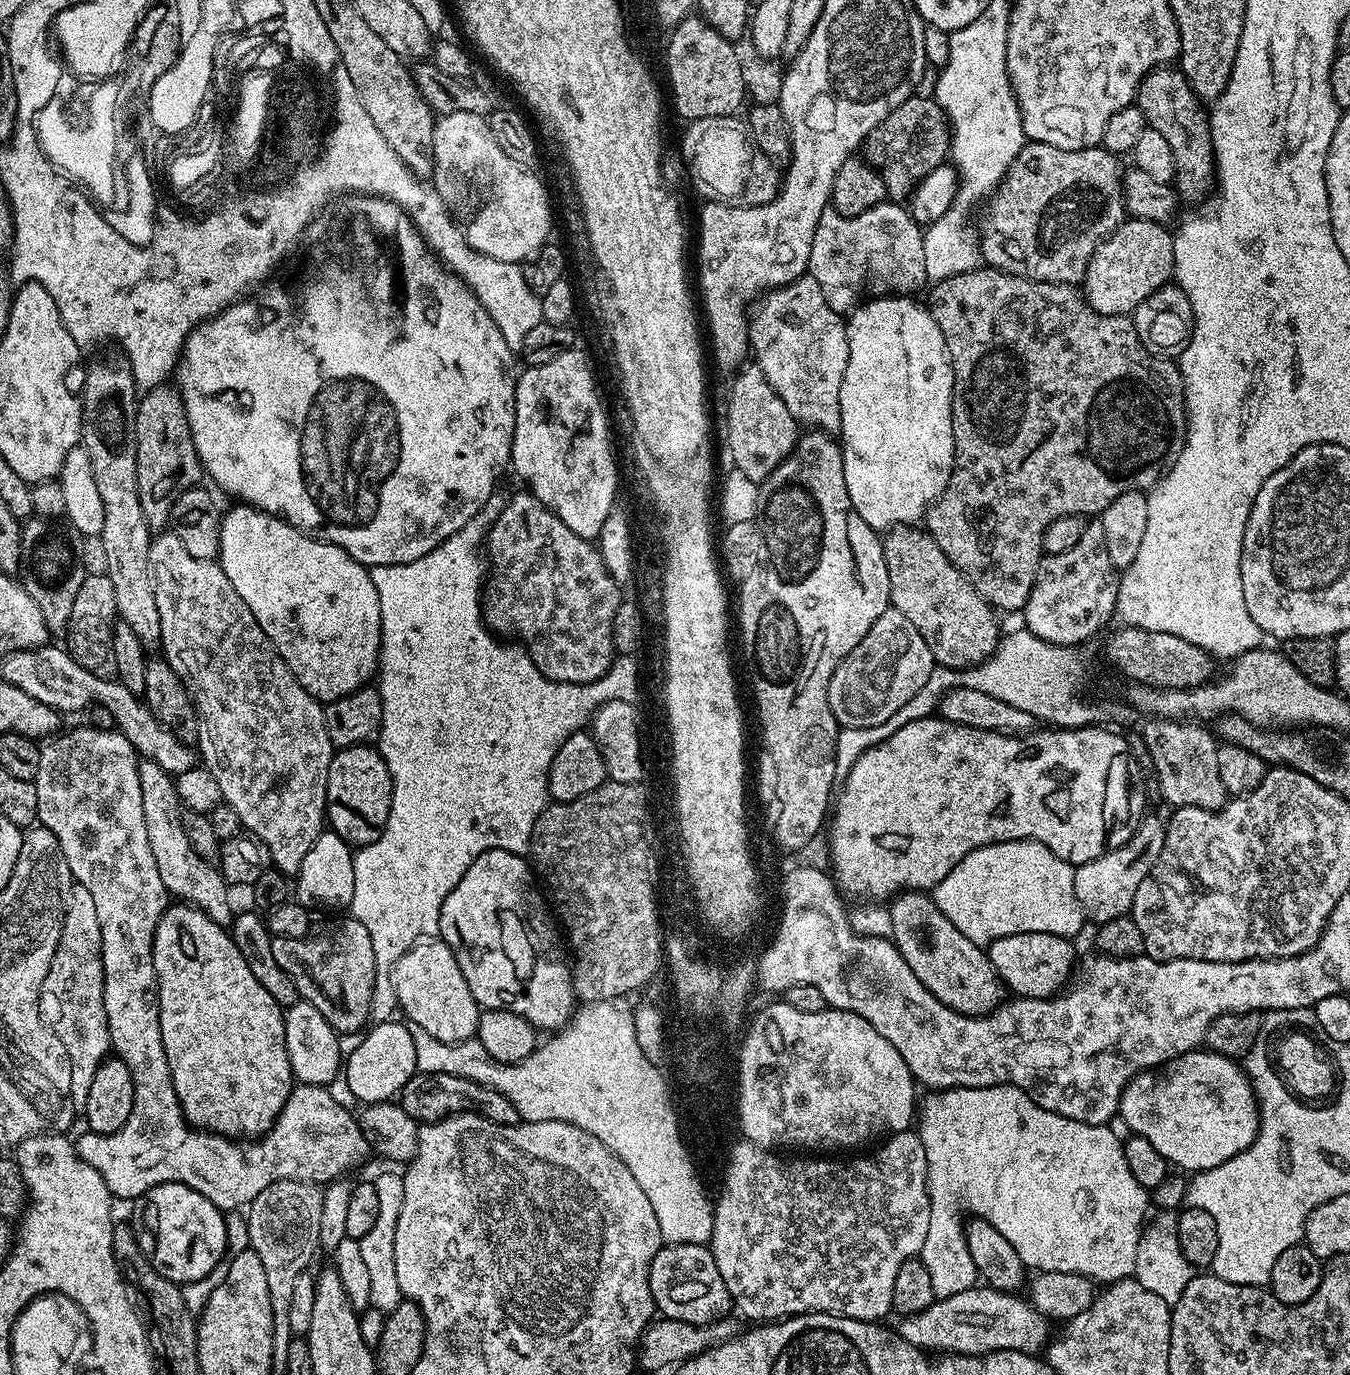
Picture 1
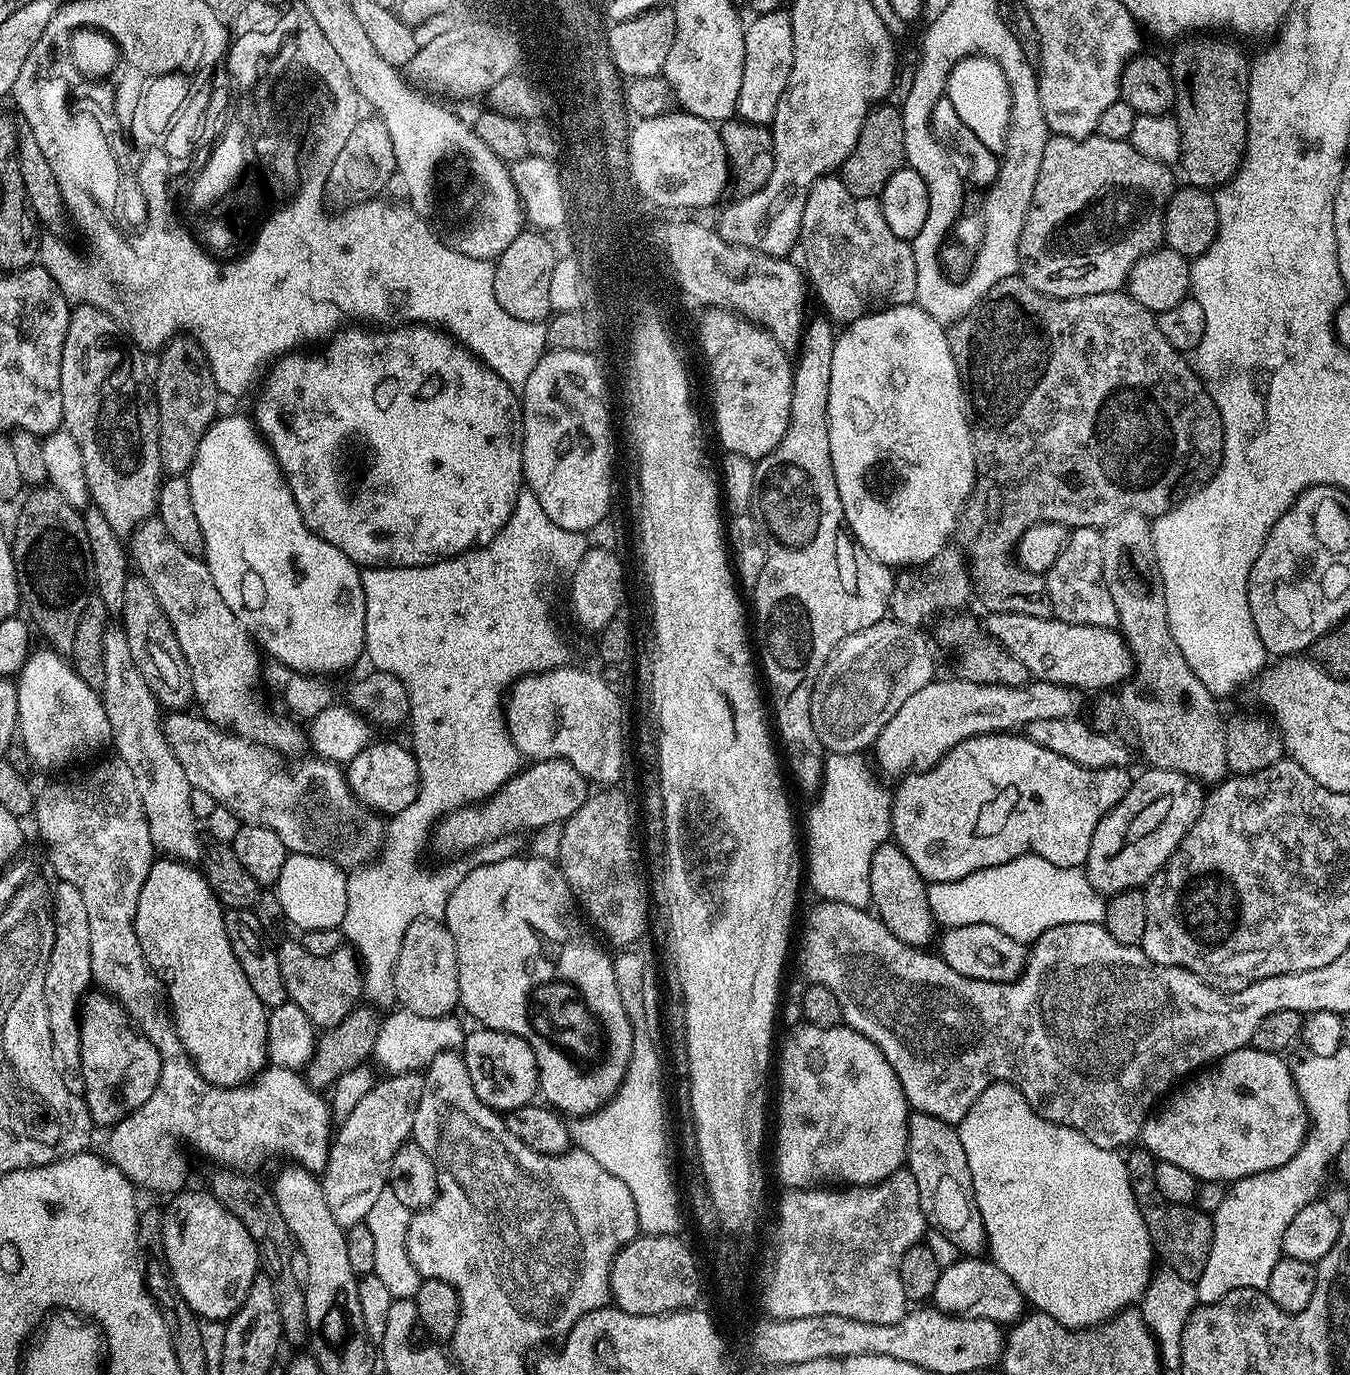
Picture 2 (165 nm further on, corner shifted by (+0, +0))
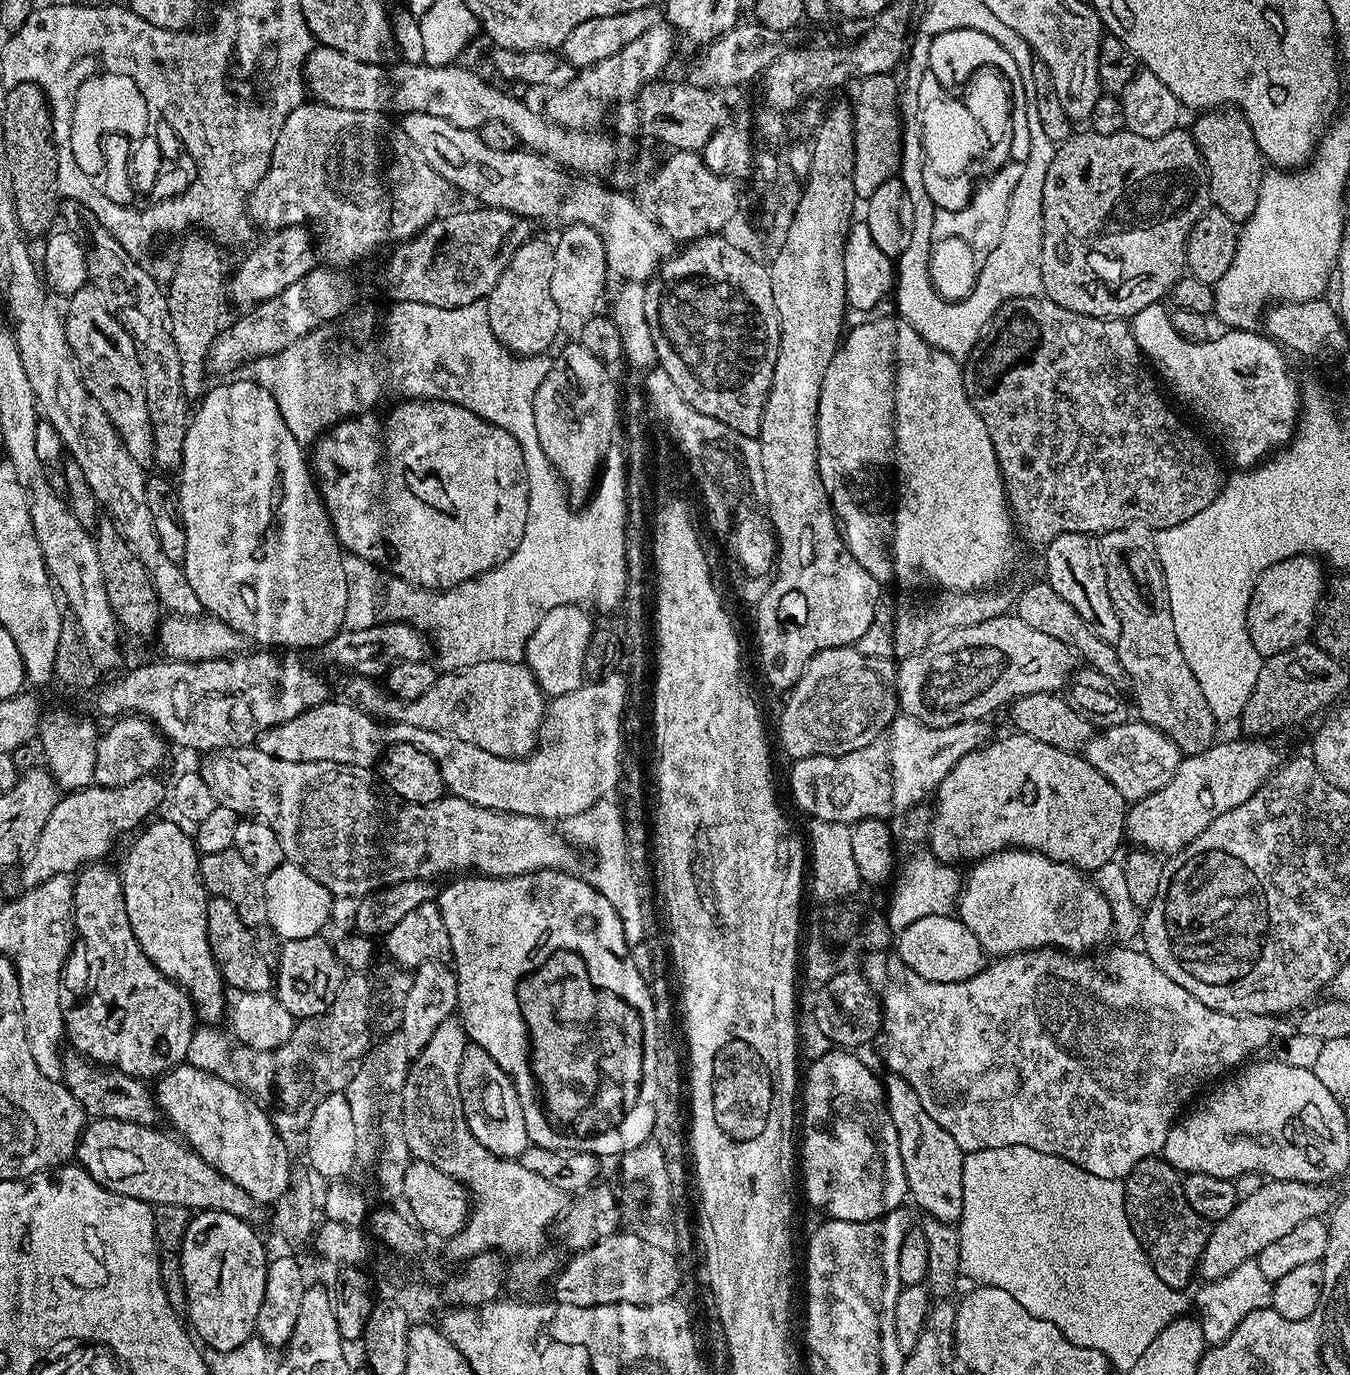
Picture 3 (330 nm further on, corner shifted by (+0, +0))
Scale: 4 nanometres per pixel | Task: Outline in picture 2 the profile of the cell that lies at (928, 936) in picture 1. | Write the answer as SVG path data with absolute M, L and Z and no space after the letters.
M887 842L874 851L869 878L871 907L890 934L912 948L927 949L932 940L932 931L937 931L938 925L928 905L928 884L918 874L918 870L914 870L914 862L906 858L896 843Z

